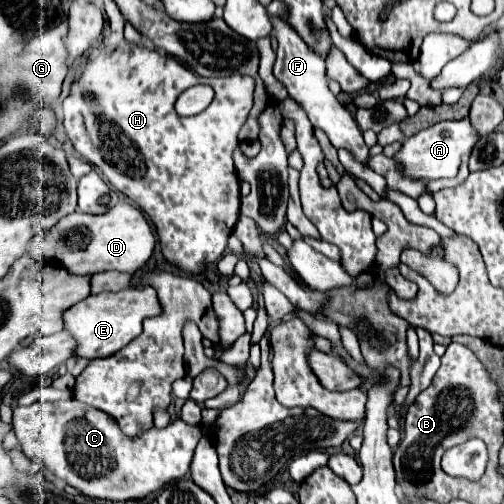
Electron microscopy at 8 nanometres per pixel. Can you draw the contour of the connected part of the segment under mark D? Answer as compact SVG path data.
M123 200L113 210L99 216L77 210L65 216L51 232L39 232L29 242L29 252L37 260L41 260L41 254L49 260L55 258L69 272L75 274L97 274L107 270L137 272L149 262L153 250L155 250L155 236L151 224L137 206Z

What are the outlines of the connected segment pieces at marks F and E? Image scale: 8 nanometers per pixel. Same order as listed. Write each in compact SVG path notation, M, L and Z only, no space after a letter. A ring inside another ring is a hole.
M271 16L271 22L273 22L273 34L275 34L277 42L279 42L273 74L285 84L289 97L297 100L303 106L303 110L307 112L311 124L315 128L321 128L323 132L327 132L327 136L329 136L329 140L331 140L331 144L335 148L349 150L357 162L367 166L367 162L371 158L369 148L363 142L361 130L359 130L357 122L353 120L353 116L329 92L327 76L325 76L325 60L303 42L303 38L289 26L289 22L285 22L283 16Z
M151 286L145 288L125 288L119 292L101 292L91 294L85 300L77 302L73 308L65 312L65 330L69 330L77 338L77 356L85 356L89 360L107 358L127 346L133 338L143 332L143 320L159 316L161 304L157 292Z

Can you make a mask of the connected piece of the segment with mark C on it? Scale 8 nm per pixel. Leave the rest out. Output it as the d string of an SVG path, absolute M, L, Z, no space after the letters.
M39 400L31 406L17 406L13 410L13 430L25 456L39 460L51 474L81 494L99 500L143 500L167 482L187 476L201 438L201 428L189 426L181 418L165 428L153 426L131 438L119 430L113 416L75 400Z

